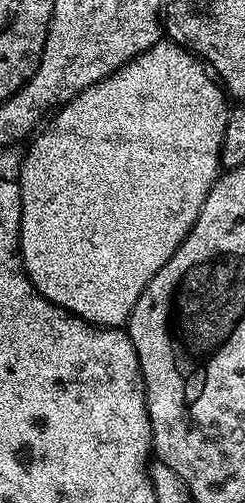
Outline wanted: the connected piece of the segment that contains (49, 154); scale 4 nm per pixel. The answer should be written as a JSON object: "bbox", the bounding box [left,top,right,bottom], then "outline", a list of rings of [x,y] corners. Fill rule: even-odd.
{"bbox":[16,39,228,327],"outline":[[[160,39],[148,51],[136,55],[127,65],[119,67],[115,73],[100,79],[100,83],[92,83],[92,87],[80,91],[80,95],[63,105],[45,122],[44,128],[33,138],[34,146],[27,151],[22,161],[22,170],[16,174],[18,190],[22,196],[18,252],[22,267],[40,296],[85,321],[87,325],[122,327],[129,322],[130,313],[136,307],[144,287],[148,287],[152,275],[156,275],[156,271],[160,271],[160,267],[172,259],[176,247],[180,247],[196,223],[196,215],[200,215],[200,207],[204,207],[208,191],[220,176],[218,152],[228,112],[226,101],[228,97],[221,84],[199,58],[169,39]]]}

